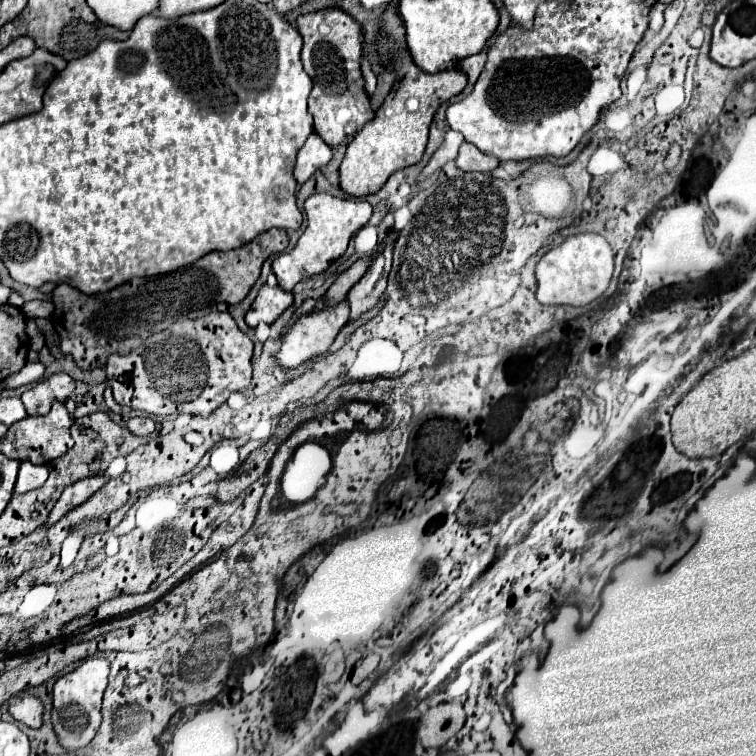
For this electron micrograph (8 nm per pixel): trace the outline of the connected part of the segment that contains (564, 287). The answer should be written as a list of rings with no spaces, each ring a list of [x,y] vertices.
[[[579,233],[555,245],[537,263],[537,301],[543,305],[583,307],[603,295],[613,275],[613,251],[605,237],[597,233]]]

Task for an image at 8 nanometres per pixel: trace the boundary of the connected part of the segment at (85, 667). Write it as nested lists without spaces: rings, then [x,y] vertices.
[[[89,659],[81,663],[79,669],[57,679],[53,687],[53,701],[51,701],[51,723],[59,745],[63,745],[67,751],[77,751],[89,745],[95,731],[99,729],[101,697],[107,687],[107,675],[109,675],[107,659]]]

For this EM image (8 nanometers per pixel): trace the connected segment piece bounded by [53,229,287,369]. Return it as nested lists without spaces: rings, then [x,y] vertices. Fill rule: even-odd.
[[[269,229],[239,249],[225,253],[211,251],[189,267],[167,275],[139,277],[105,293],[85,295],[71,285],[57,285],[53,291],[53,321],[59,331],[59,349],[63,355],[71,355],[81,369],[103,367],[109,355],[131,353],[149,335],[167,329],[191,311],[217,303],[235,305],[243,301],[257,281],[263,261],[273,253],[281,253],[285,247],[287,233],[283,229]]]

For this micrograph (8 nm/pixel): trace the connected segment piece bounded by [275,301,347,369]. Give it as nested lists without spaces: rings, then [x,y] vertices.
[[[347,301],[335,305],[335,307],[325,307],[325,309],[319,309],[319,311],[313,311],[309,315],[303,315],[285,335],[283,339],[283,345],[281,349],[277,351],[275,359],[277,359],[277,365],[281,369],[297,369],[299,365],[303,365],[305,361],[325,353],[333,339],[337,337],[337,333],[341,331],[341,327],[347,323]]]

